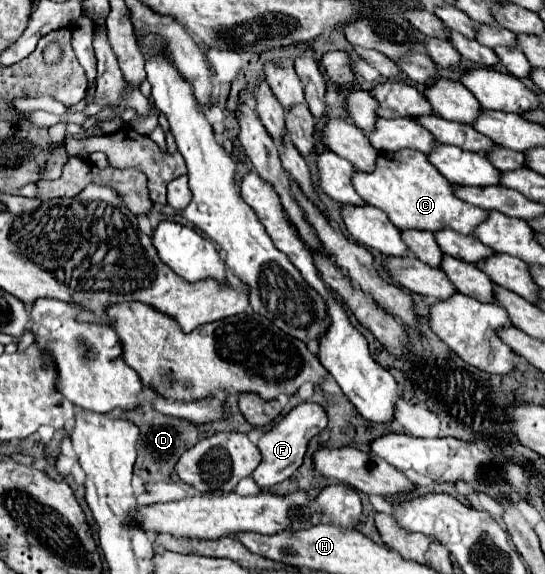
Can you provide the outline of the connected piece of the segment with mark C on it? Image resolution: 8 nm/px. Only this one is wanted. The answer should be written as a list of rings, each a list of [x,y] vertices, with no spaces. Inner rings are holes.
[[[401,150],[399,154],[381,152],[377,158],[377,170],[371,174],[355,172],[353,186],[367,204],[381,208],[399,230],[455,230],[461,234],[473,234],[487,218],[487,210],[459,200],[451,182],[439,174],[423,152],[417,150]]]

